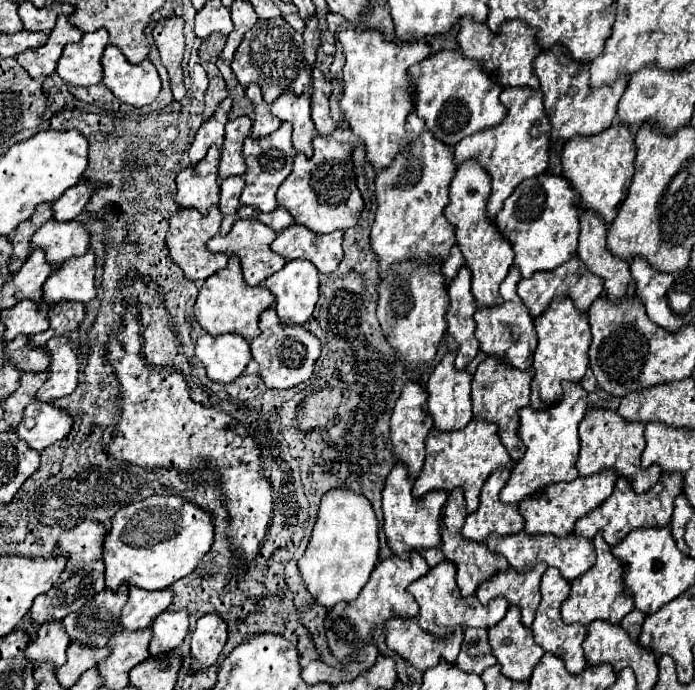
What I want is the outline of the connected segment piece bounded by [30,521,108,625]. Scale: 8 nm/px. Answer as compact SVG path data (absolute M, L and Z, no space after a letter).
M84 521L72 529L66 529L62 535L60 535L60 541L58 541L58 553L68 553L70 559L66 563L66 569L62 571L60 579L56 583L62 583L62 585L56 585L54 591L56 595L50 599L50 595L40 595L34 605L32 605L32 619L42 625L46 621L62 621L68 613L72 611L78 611L88 599L92 599L96 593L104 591L104 561L102 561L102 545L104 545L104 539L106 539L106 533L108 529L102 525L102 523L96 523L96 521Z

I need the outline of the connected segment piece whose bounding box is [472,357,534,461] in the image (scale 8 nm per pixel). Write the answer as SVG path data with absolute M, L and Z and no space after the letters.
M486 357L472 381L472 411L474 411L474 399L480 399L480 419L494 421L500 427L500 439L504 447L508 449L512 461L520 461L524 457L524 443L518 437L518 409L530 405L530 381L532 381L534 369L520 371L508 365L502 357Z

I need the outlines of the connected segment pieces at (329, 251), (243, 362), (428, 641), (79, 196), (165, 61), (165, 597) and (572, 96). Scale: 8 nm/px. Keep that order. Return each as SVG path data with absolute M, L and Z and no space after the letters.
M294 223L280 231L270 247L288 261L302 257L312 261L320 273L332 273L344 257L342 237L344 231L340 229L320 235Z
M204 333L196 343L196 357L204 363L212 381L230 383L242 375L250 363L250 343L236 333L208 335Z
M394 617L386 621L388 647L420 671L434 667L442 657L448 663L454 663L460 653L462 637L464 631L456 629L448 637L440 639L430 631L424 631L418 625L418 619L410 619L410 617Z
M82 179L76 187L70 187L70 189L54 203L54 207L52 207L56 221L76 219L76 217L84 211L86 203L88 203L90 197L94 195L96 187L98 187L96 183L90 183L90 181L86 181L86 179Z
M166 17L154 27L154 41L162 57L162 65L170 73L172 95L176 101L184 99L186 89L182 81L182 59L184 59L184 19L182 17Z
M130 587L128 603L122 611L122 627L128 631L150 627L152 621L168 609L168 605L172 603L172 595L172 589L148 591L140 587Z
M554 45L550 51L540 51L534 59L534 75L540 79L544 93L544 109L552 123L552 141L568 141L574 135L596 135L610 127L616 119L616 107L626 91L628 79L620 75L612 85L590 85L590 63L574 61L564 45Z

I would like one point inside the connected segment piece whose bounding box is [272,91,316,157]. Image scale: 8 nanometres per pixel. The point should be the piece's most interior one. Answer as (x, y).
(295, 109)

